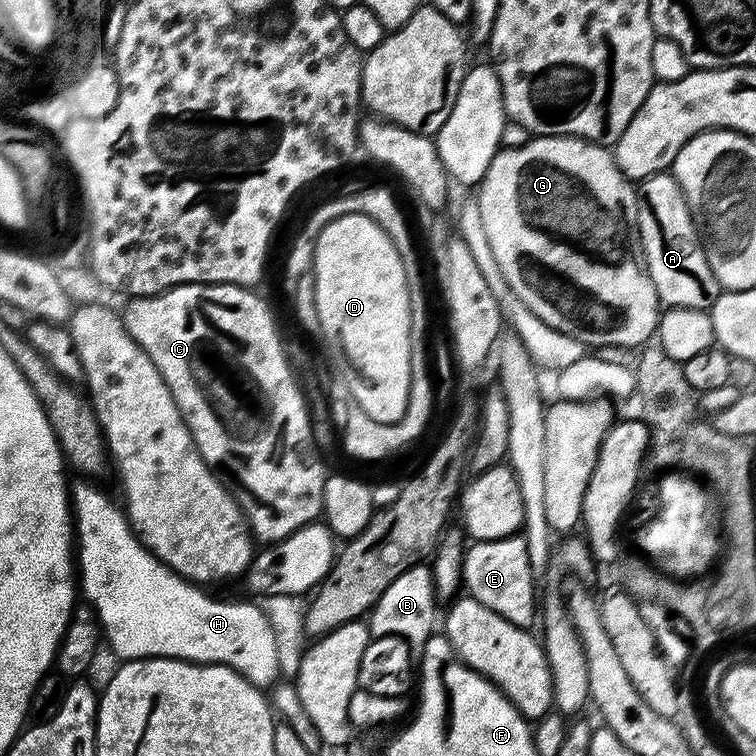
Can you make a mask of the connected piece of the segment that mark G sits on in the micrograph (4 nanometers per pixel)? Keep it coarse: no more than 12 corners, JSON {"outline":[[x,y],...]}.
{"outline":[[603,144],[501,147],[475,193],[510,289],[585,346],[662,305]]}

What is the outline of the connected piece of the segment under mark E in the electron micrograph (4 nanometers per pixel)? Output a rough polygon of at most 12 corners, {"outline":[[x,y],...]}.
{"outline":[[523,535],[469,543],[467,595],[527,629],[538,596]]}

